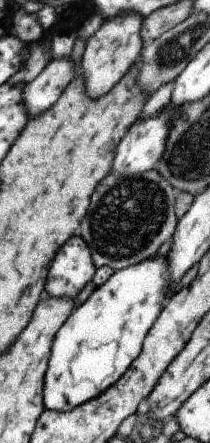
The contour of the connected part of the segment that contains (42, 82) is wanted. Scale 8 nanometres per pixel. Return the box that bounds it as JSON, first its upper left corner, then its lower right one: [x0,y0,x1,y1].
[22,57,74,121]

